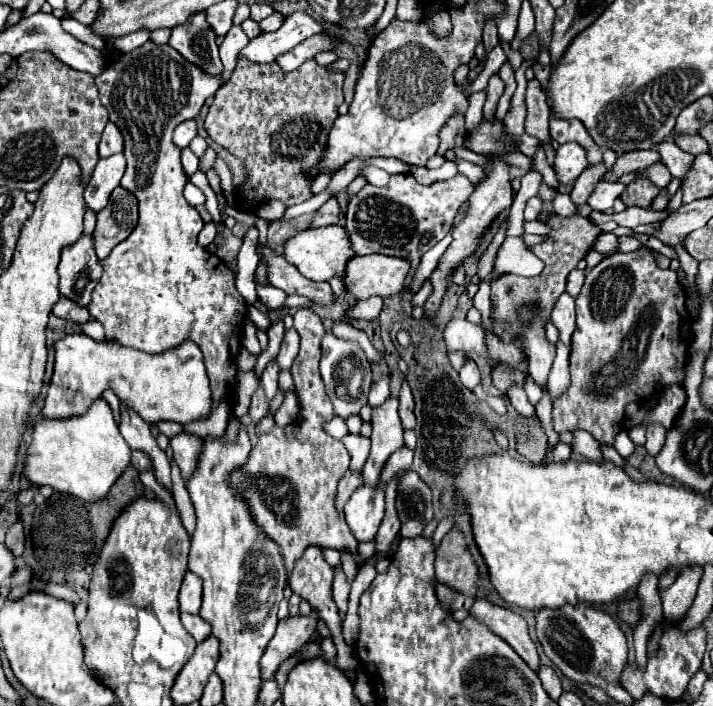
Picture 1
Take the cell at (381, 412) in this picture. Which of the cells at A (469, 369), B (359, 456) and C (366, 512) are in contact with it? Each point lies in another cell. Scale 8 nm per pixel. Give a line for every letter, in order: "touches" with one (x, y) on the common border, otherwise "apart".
A: apart
B: touches (368, 454)
C: touches (371, 485)

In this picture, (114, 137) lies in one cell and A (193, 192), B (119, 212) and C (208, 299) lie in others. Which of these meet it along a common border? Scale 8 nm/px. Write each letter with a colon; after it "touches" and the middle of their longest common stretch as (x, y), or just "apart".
A: apart
B: apart
C: touches (120, 133)

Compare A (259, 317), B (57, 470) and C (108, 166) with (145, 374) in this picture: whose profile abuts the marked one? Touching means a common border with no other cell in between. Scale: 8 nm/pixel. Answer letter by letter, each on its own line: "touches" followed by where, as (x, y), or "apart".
A: apart
B: touches (73, 416)
C: apart

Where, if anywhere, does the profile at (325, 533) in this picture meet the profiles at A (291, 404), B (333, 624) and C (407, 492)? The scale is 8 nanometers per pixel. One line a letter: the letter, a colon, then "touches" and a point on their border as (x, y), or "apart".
A: touches (288, 424)
B: touches (302, 554)
C: apart

